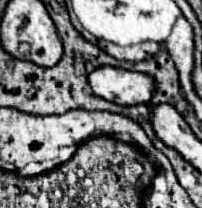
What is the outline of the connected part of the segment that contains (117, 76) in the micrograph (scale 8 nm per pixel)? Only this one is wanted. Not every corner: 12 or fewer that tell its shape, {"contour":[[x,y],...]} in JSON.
{"contour":[[98,66],[94,96],[120,106],[144,104],[154,80],[142,72]]}

